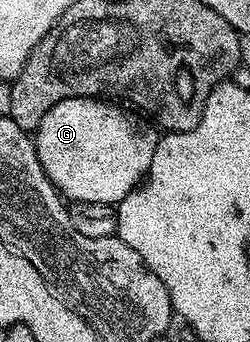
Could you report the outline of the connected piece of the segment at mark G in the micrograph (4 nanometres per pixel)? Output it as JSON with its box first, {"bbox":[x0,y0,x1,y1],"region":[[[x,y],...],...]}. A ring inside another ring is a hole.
{"bbox":[34,98,159,204],"region":[[[73,98],[56,104],[42,117],[34,146],[44,172],[63,199],[74,204],[117,204],[149,174],[159,137],[149,121],[121,105],[101,98]]]}

